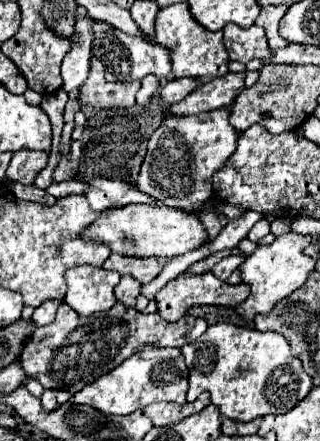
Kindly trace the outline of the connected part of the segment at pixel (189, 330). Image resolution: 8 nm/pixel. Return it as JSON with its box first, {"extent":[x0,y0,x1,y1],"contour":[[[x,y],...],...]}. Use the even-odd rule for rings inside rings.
{"extent":[21,303,207,393],"contour":[[[61,303],[55,321],[51,325],[35,329],[31,339],[25,343],[21,365],[31,379],[37,379],[43,385],[43,389],[77,393],[101,375],[113,371],[121,361],[141,351],[145,345],[181,349],[183,345],[193,343],[205,331],[207,323],[193,317],[185,317],[177,323],[165,323],[159,313],[143,315],[137,309],[123,307],[121,303],[117,303],[105,315],[99,313],[83,317],[65,303]]]}

